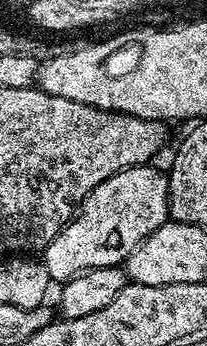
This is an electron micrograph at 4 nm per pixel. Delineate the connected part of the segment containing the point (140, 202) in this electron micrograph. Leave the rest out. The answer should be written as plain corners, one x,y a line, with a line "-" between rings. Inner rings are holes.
143,166
141,168
125,168
122,172
112,174
96,190
92,190
86,195
76,215
70,223
65,224
48,242
48,246
41,253
40,261
47,268
51,281
65,282
79,272
87,272
89,268
116,268
119,267
152,234
165,224
170,215
170,182
165,171
162,172
155,166

